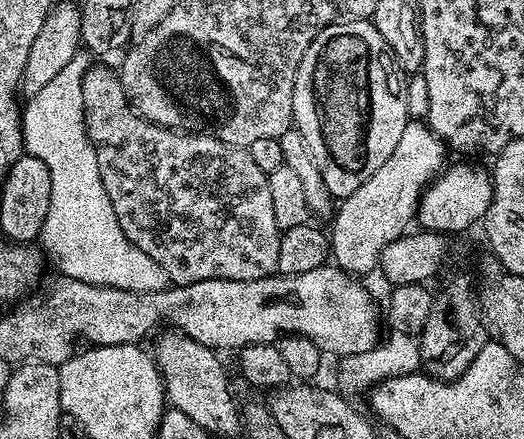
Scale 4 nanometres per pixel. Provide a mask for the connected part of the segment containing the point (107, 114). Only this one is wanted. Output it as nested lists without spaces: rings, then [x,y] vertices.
[[[90,65],[89,70],[83,76],[83,106],[85,108],[85,127],[93,145],[95,160],[99,160],[99,176],[103,180],[103,188],[107,188],[111,208],[115,208],[115,216],[119,216],[119,228],[123,228],[127,240],[131,240],[135,248],[147,252],[147,256],[151,256],[151,260],[155,260],[155,264],[159,264],[159,268],[167,272],[170,283],[190,286],[199,280],[215,280],[216,278],[219,280],[259,280],[260,278],[271,278],[277,274],[279,240],[283,231],[275,224],[269,175],[259,172],[259,167],[256,166],[255,160],[251,160],[248,149],[232,146],[204,132],[169,130],[166,126],[148,122],[129,103],[129,97],[125,95],[118,71],[108,70],[105,66]]]

